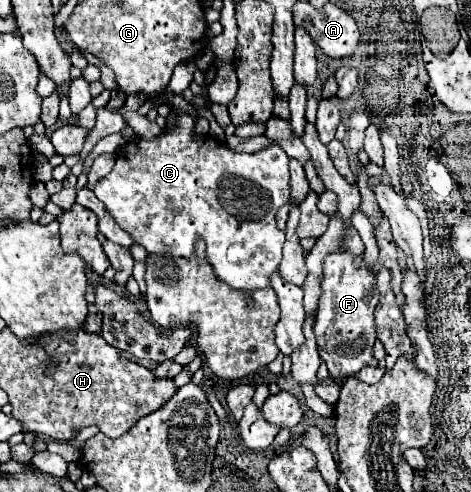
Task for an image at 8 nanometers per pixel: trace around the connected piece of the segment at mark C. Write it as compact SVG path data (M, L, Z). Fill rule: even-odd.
M174 109L176 121L191 121L190 125L178 126L175 132L163 132L159 134L157 138L153 140L143 140L143 138L135 138L131 142L127 142L119 152L117 152L117 158L115 158L115 166L113 170L101 178L93 192L95 196L105 204L107 212L111 214L111 218L129 234L133 236L133 240L143 246L149 254L171 254L173 258L191 258L193 252L195 252L195 244L197 240L203 240L207 250L205 250L205 258L207 262L213 266L215 270L215 276L217 280L229 284L233 290L239 290L245 294L245 300L247 300L247 306L251 308L253 306L253 292L259 290L259 288L269 288L271 286L271 274L277 272L279 264L281 264L281 256L283 256L283 244L285 244L285 232L281 232L277 226L275 226L275 214L277 210L289 202L289 156L285 154L285 150L281 146L271 146L271 148L265 148L261 152L255 152L255 154L237 154L237 152L231 152L227 146L223 144L215 144L215 140L211 136L193 135L193 125L195 125L196 119L199 116L187 112L179 112L179 109Z

